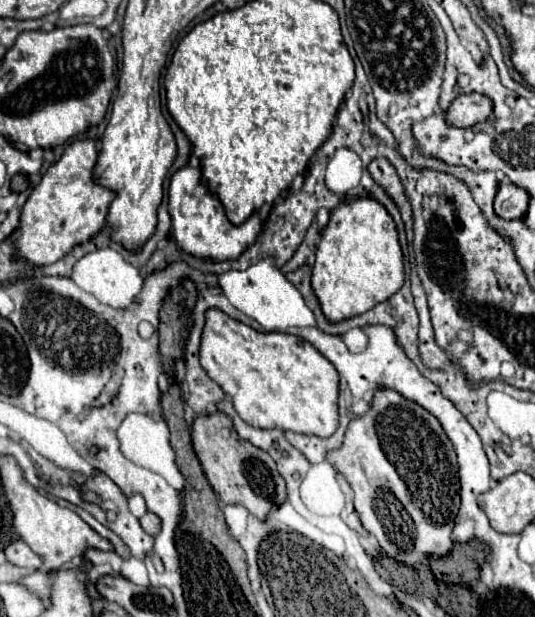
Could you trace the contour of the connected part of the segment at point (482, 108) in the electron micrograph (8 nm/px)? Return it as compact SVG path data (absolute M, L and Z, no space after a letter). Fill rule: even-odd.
M477 92L461 94L449 104L445 112L445 120L447 124L457 126L457 128L469 128L477 122L487 120L491 112L493 112L493 104L487 96L477 94Z

